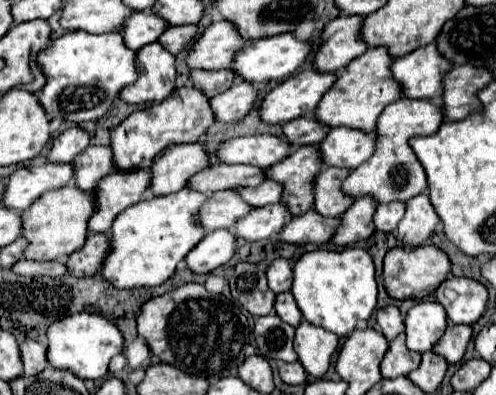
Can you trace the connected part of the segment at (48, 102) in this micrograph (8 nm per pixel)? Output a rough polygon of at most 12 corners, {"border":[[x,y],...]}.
{"border":[[75,30],[37,56],[47,116],[99,120],[137,80],[119,32]]}

